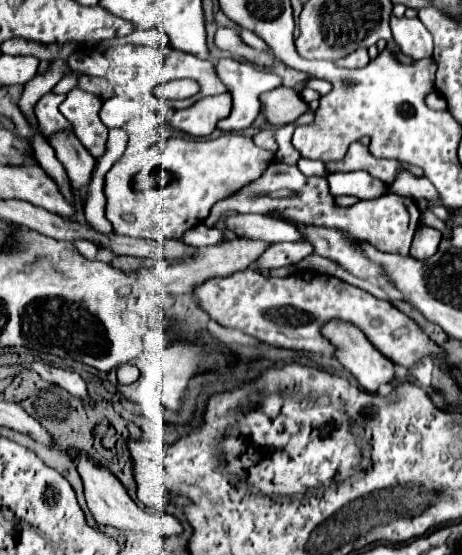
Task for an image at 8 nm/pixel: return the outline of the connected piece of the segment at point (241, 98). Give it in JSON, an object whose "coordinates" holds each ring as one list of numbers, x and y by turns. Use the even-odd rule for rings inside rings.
{"coordinates":[[221,58,221,60,213,60,215,64,215,70,219,74,219,78,227,84,229,92,233,94,233,110,231,110,231,116,221,120,217,124,219,130,223,132,239,132,239,130,245,130,251,126,253,122,253,116,259,112,259,106,261,106,261,94,273,90,273,88,279,88,283,86,283,80,281,76,269,72,269,70,261,70,261,68,253,68,251,64,247,62,237,62,235,58]]}

